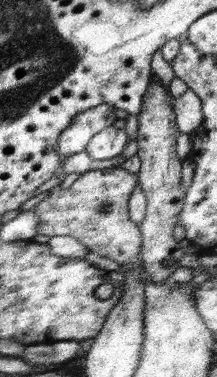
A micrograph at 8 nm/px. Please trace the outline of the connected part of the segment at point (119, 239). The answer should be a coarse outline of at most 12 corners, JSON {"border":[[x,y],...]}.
{"border":[[120,166],[85,172],[33,208],[37,231],[90,253],[141,262],[127,205],[139,187]]}

